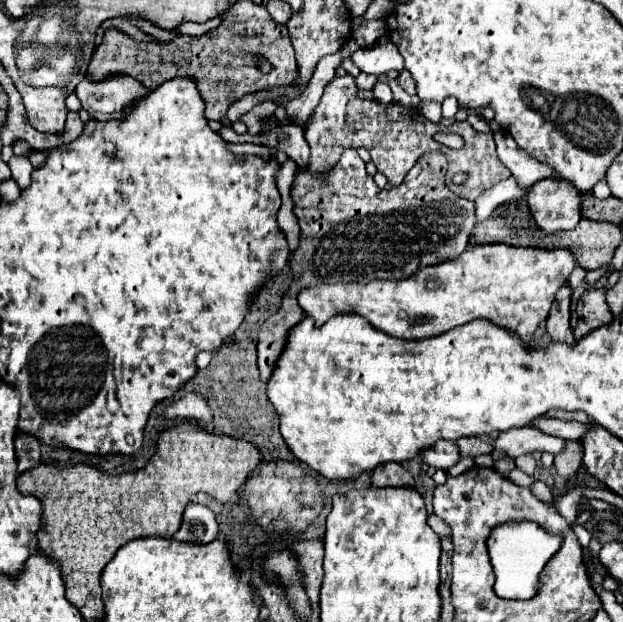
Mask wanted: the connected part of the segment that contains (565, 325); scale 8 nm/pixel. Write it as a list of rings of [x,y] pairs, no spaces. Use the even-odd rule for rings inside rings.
[[[571,287],[559,289],[553,307],[547,315],[547,333],[551,341],[563,341],[567,345],[575,345],[575,337],[569,325],[569,299],[571,299]]]

